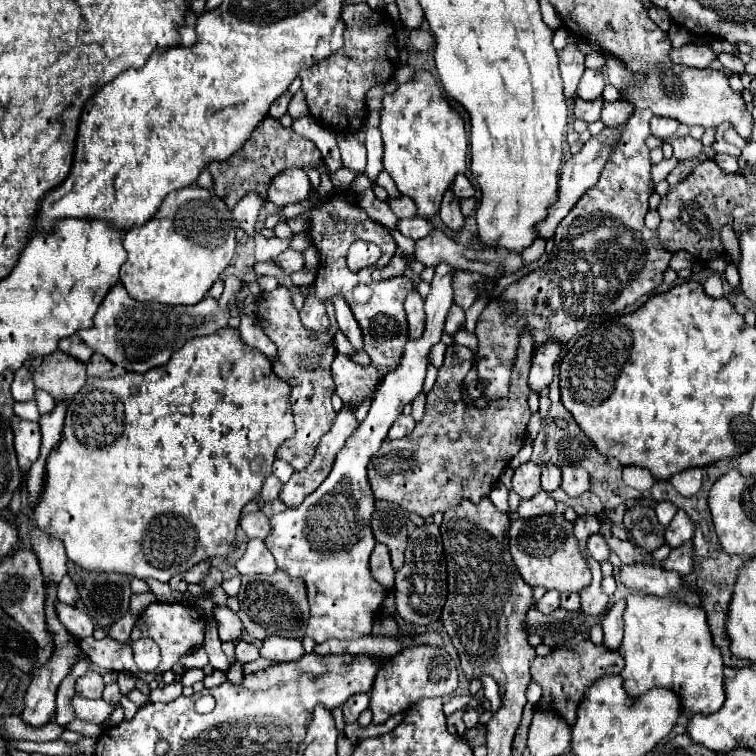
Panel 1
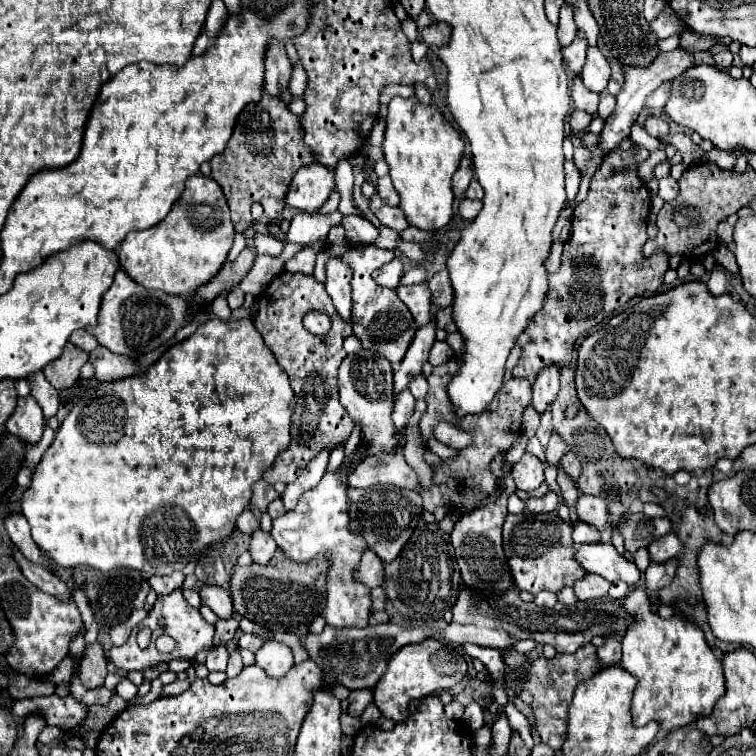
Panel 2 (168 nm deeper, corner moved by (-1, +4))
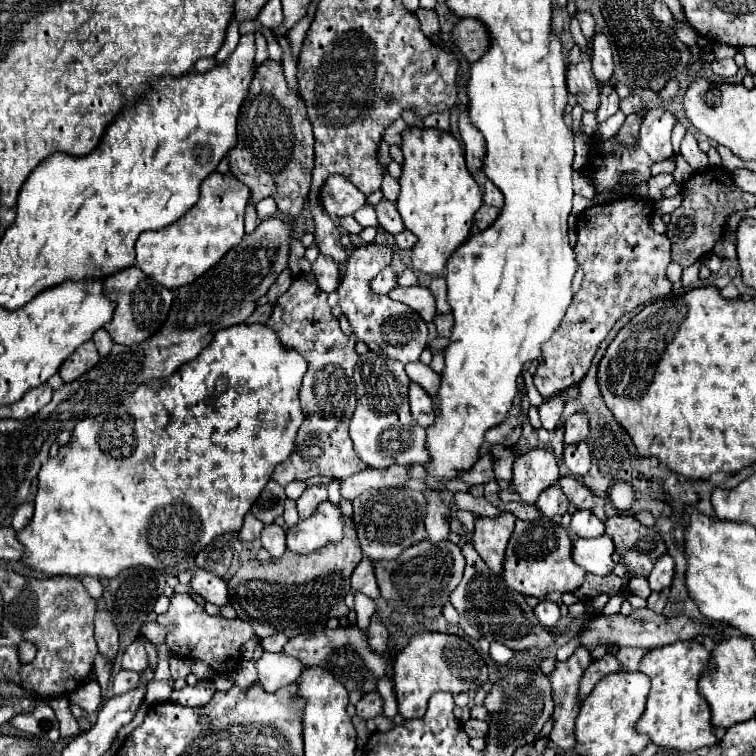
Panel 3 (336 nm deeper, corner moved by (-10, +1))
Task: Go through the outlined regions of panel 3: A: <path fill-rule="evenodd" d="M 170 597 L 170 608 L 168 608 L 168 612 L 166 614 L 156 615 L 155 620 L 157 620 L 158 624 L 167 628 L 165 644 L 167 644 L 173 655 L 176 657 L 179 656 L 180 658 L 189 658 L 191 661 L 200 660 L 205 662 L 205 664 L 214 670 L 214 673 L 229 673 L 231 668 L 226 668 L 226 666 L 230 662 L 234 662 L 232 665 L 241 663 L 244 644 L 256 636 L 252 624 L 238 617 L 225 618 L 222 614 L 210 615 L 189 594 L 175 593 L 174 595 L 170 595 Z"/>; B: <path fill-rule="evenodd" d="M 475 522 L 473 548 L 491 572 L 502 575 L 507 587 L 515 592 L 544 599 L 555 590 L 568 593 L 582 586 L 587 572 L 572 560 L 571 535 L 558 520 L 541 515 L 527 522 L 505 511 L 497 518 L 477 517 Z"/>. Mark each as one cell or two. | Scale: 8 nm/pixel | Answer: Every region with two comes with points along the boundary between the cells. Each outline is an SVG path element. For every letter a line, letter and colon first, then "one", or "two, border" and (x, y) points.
A: one
B: two, border (516, 519), (504, 550), (501, 574)

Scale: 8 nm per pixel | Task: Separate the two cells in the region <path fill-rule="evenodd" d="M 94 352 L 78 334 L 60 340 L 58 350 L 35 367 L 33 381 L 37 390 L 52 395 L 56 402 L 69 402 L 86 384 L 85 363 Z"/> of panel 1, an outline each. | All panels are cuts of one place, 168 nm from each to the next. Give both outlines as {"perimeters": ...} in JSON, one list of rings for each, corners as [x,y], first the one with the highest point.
{"perimeters":[[[[78,334],[60,340],[58,350],[70,354],[71,357],[77,357],[78,360],[84,364],[90,360],[90,357],[92,357],[92,354],[95,352],[82,341],[82,338],[80,338]]],[[[57,350],[38,364],[33,372],[37,390],[52,395],[56,402],[69,402],[86,384],[87,365],[68,353]]]]}

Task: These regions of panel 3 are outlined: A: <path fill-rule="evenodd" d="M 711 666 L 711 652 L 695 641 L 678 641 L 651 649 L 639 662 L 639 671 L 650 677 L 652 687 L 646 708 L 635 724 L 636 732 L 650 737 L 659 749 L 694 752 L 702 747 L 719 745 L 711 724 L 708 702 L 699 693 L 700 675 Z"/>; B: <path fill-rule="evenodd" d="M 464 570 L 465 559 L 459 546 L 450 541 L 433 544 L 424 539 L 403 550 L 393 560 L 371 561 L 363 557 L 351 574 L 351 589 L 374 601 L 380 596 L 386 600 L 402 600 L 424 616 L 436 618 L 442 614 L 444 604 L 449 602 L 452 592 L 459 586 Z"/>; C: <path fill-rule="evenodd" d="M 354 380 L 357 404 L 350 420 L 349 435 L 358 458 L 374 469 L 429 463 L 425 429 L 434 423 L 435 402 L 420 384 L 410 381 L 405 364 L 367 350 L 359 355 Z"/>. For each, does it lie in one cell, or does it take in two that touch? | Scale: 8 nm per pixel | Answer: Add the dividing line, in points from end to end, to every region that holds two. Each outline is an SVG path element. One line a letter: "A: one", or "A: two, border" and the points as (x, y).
A: one
B: two, border (371, 561), (373, 575), (380, 595)
C: two, border (410, 381), (408, 384), (410, 415), (420, 426), (425, 428)

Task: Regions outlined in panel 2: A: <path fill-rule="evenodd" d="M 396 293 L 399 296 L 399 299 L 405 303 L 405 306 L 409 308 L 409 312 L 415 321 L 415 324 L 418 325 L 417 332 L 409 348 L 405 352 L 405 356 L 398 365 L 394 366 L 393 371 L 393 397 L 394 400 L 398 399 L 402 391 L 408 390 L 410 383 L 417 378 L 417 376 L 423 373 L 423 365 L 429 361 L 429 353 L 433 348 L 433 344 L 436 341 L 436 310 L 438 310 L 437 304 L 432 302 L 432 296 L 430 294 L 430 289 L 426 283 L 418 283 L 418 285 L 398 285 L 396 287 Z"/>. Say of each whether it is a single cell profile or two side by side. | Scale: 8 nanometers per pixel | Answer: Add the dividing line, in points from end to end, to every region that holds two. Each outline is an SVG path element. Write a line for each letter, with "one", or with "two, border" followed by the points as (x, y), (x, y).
A: two, border (431, 301), (429, 304), (429, 320), (426, 324), (418, 327)

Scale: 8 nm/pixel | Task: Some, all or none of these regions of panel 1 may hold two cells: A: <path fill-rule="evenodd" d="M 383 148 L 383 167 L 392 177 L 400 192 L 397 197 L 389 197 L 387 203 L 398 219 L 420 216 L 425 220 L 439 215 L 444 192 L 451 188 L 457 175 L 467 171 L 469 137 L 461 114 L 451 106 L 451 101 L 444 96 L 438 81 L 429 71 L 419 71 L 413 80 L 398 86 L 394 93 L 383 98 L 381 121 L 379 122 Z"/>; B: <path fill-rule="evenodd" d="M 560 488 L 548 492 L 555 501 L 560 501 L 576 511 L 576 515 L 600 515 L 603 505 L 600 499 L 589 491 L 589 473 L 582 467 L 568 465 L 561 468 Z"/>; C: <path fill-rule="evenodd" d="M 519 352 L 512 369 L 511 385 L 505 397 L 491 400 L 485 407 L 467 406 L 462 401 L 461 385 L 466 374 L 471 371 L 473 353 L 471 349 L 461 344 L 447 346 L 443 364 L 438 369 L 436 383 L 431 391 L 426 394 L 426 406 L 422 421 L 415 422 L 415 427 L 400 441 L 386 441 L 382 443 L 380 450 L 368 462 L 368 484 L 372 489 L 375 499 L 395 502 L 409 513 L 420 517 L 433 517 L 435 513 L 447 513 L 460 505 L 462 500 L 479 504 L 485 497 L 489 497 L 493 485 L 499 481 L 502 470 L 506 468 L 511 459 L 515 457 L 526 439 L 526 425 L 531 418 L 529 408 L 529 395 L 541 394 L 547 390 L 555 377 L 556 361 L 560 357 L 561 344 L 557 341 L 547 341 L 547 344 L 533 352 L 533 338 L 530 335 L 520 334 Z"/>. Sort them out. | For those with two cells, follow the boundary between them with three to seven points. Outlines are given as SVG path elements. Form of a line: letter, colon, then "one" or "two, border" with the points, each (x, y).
A: two, border (400, 194), (404, 194), (413, 202), (416, 215)
B: two, border (560, 488), (575, 497), (588, 491)
C: two, border (533, 352), (528, 372), (528, 388), (531, 391)

